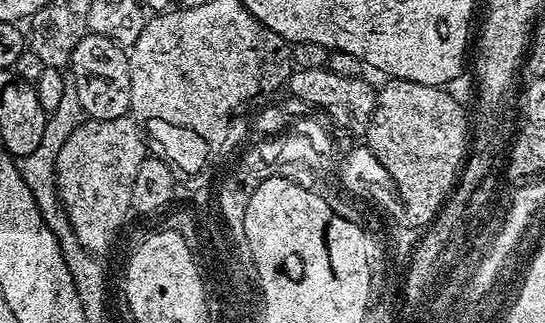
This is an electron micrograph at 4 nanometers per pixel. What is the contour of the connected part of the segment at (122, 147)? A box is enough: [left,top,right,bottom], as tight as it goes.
[55,118,148,253]

